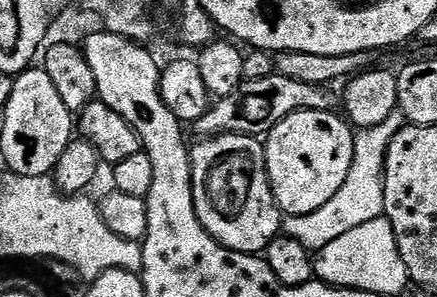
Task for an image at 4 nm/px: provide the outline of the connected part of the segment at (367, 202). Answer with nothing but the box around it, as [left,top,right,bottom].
[284,109,407,252]

